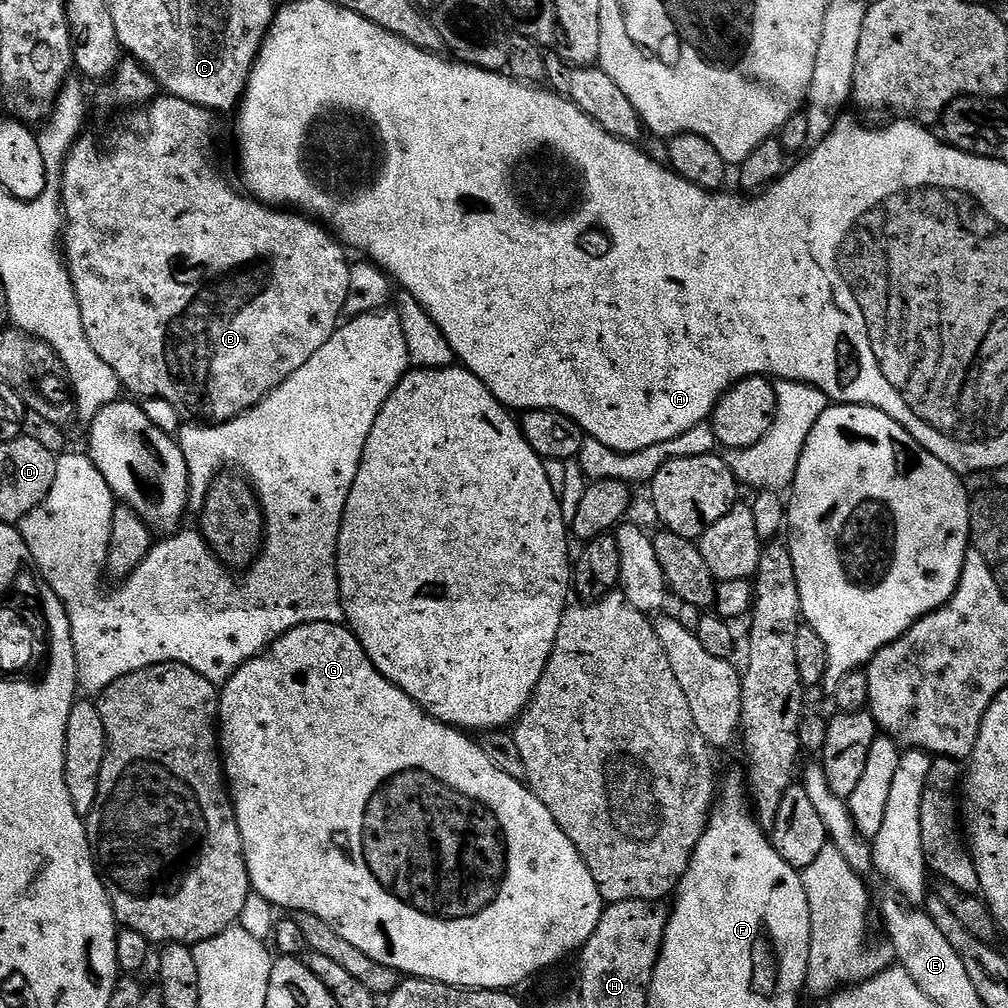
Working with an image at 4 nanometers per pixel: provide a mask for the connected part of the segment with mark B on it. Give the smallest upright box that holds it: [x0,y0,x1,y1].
[62,94,352,425]

